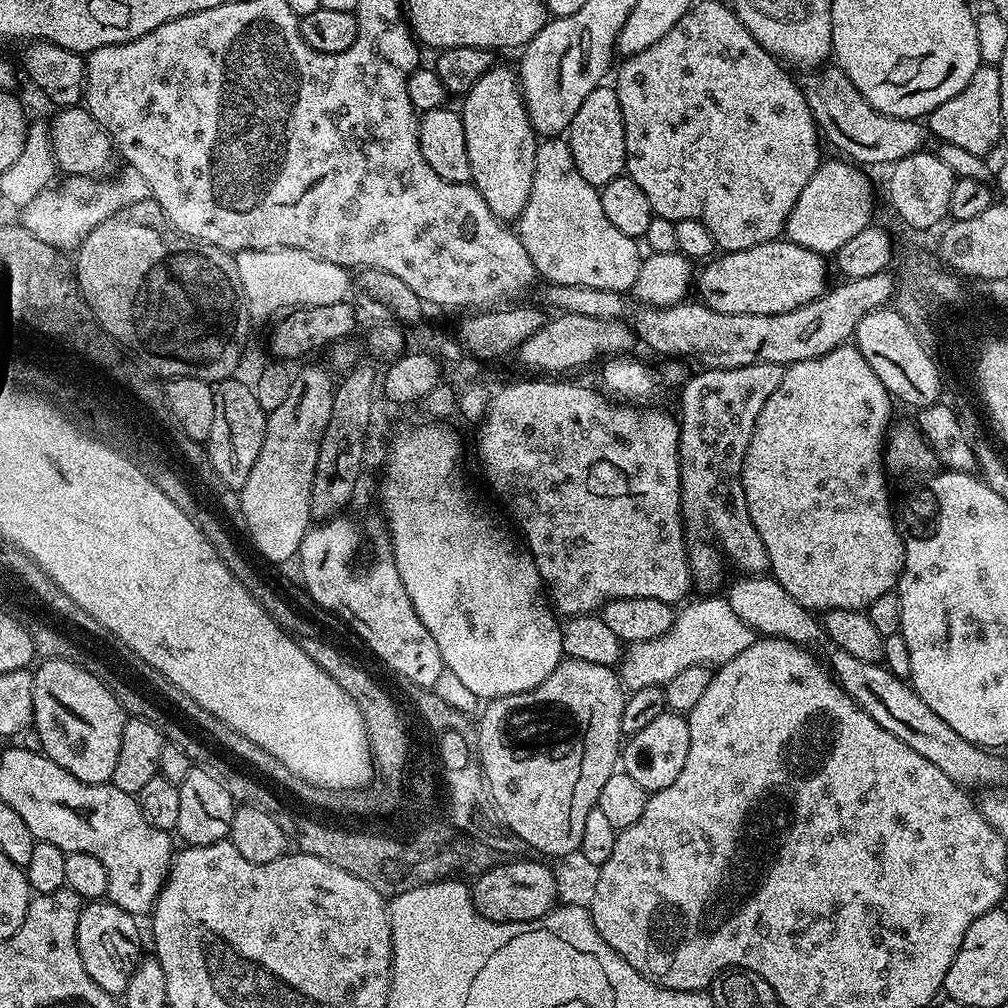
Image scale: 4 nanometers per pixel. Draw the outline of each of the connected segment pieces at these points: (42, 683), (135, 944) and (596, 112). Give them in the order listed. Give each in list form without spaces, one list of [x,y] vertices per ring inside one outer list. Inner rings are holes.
[[[68,658],[44,660],[41,668],[35,669],[32,722],[42,738],[45,756],[84,784],[106,784],[114,774],[114,762],[118,762],[126,715],[105,681],[72,662]]]
[[[88,902],[80,909],[76,941],[82,966],[86,966],[86,974],[90,974],[90,978],[94,978],[94,982],[111,996],[119,997],[126,990],[130,974],[134,974],[142,959],[140,928],[136,920],[133,913],[111,902]]]
[[[601,86],[586,94],[586,102],[578,106],[578,114],[574,114],[574,122],[570,122],[566,139],[574,154],[574,166],[578,166],[578,174],[582,174],[582,178],[586,178],[586,182],[590,182],[597,190],[614,178],[625,175],[626,130],[615,87]]]

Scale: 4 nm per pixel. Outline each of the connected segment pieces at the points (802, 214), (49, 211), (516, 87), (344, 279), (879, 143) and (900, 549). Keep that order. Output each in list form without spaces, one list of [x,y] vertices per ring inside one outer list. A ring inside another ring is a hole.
[[[825,159],[821,163],[810,182],[806,182],[806,190],[798,194],[798,202],[794,202],[794,210],[788,215],[787,239],[821,254],[835,254],[854,234],[873,223],[871,182],[859,172],[859,167],[840,160]]]
[[[125,167],[123,171],[117,180],[65,175],[60,185],[57,183],[55,186],[42,189],[38,198],[34,198],[34,202],[24,207],[22,227],[30,230],[30,234],[42,238],[42,242],[50,246],[61,250],[75,249],[80,241],[87,238],[90,230],[94,230],[94,226],[106,222],[106,218],[110,218],[118,210],[149,199],[146,178],[142,178],[138,170],[130,167]]]
[[[493,66],[463,97],[462,115],[471,183],[486,198],[486,206],[501,218],[518,218],[530,198],[538,133],[532,129],[517,73]]]
[[[267,248],[235,253],[240,268],[240,290],[249,313],[276,312],[310,306],[330,306],[347,301],[350,296],[349,269],[326,262],[306,250]]]
[[[826,64],[799,79],[807,105],[812,110],[817,129],[823,137],[836,146],[845,157],[851,161],[865,166],[885,164],[890,166],[914,152],[921,151],[923,147],[925,129],[919,121],[896,119],[874,110],[866,98],[844,71],[837,65]]]
[[[841,346],[824,356],[806,362],[789,364],[782,374],[782,382],[778,382],[778,390],[766,398],[766,406],[762,406],[762,414],[758,414],[758,422],[754,426],[754,434],[750,446],[746,450],[746,458],[742,466],[742,486],[746,494],[746,506],[762,542],[766,546],[768,567],[771,575],[804,608],[809,610],[827,610],[841,608],[851,612],[867,610],[874,598],[882,598],[882,594],[893,591],[900,583],[900,571],[904,569],[904,543],[896,532],[894,508],[888,504],[888,488],[884,485],[886,469],[882,463],[882,447],[888,435],[892,416],[893,397],[882,386],[878,374],[870,370],[866,358],[855,346]]]

